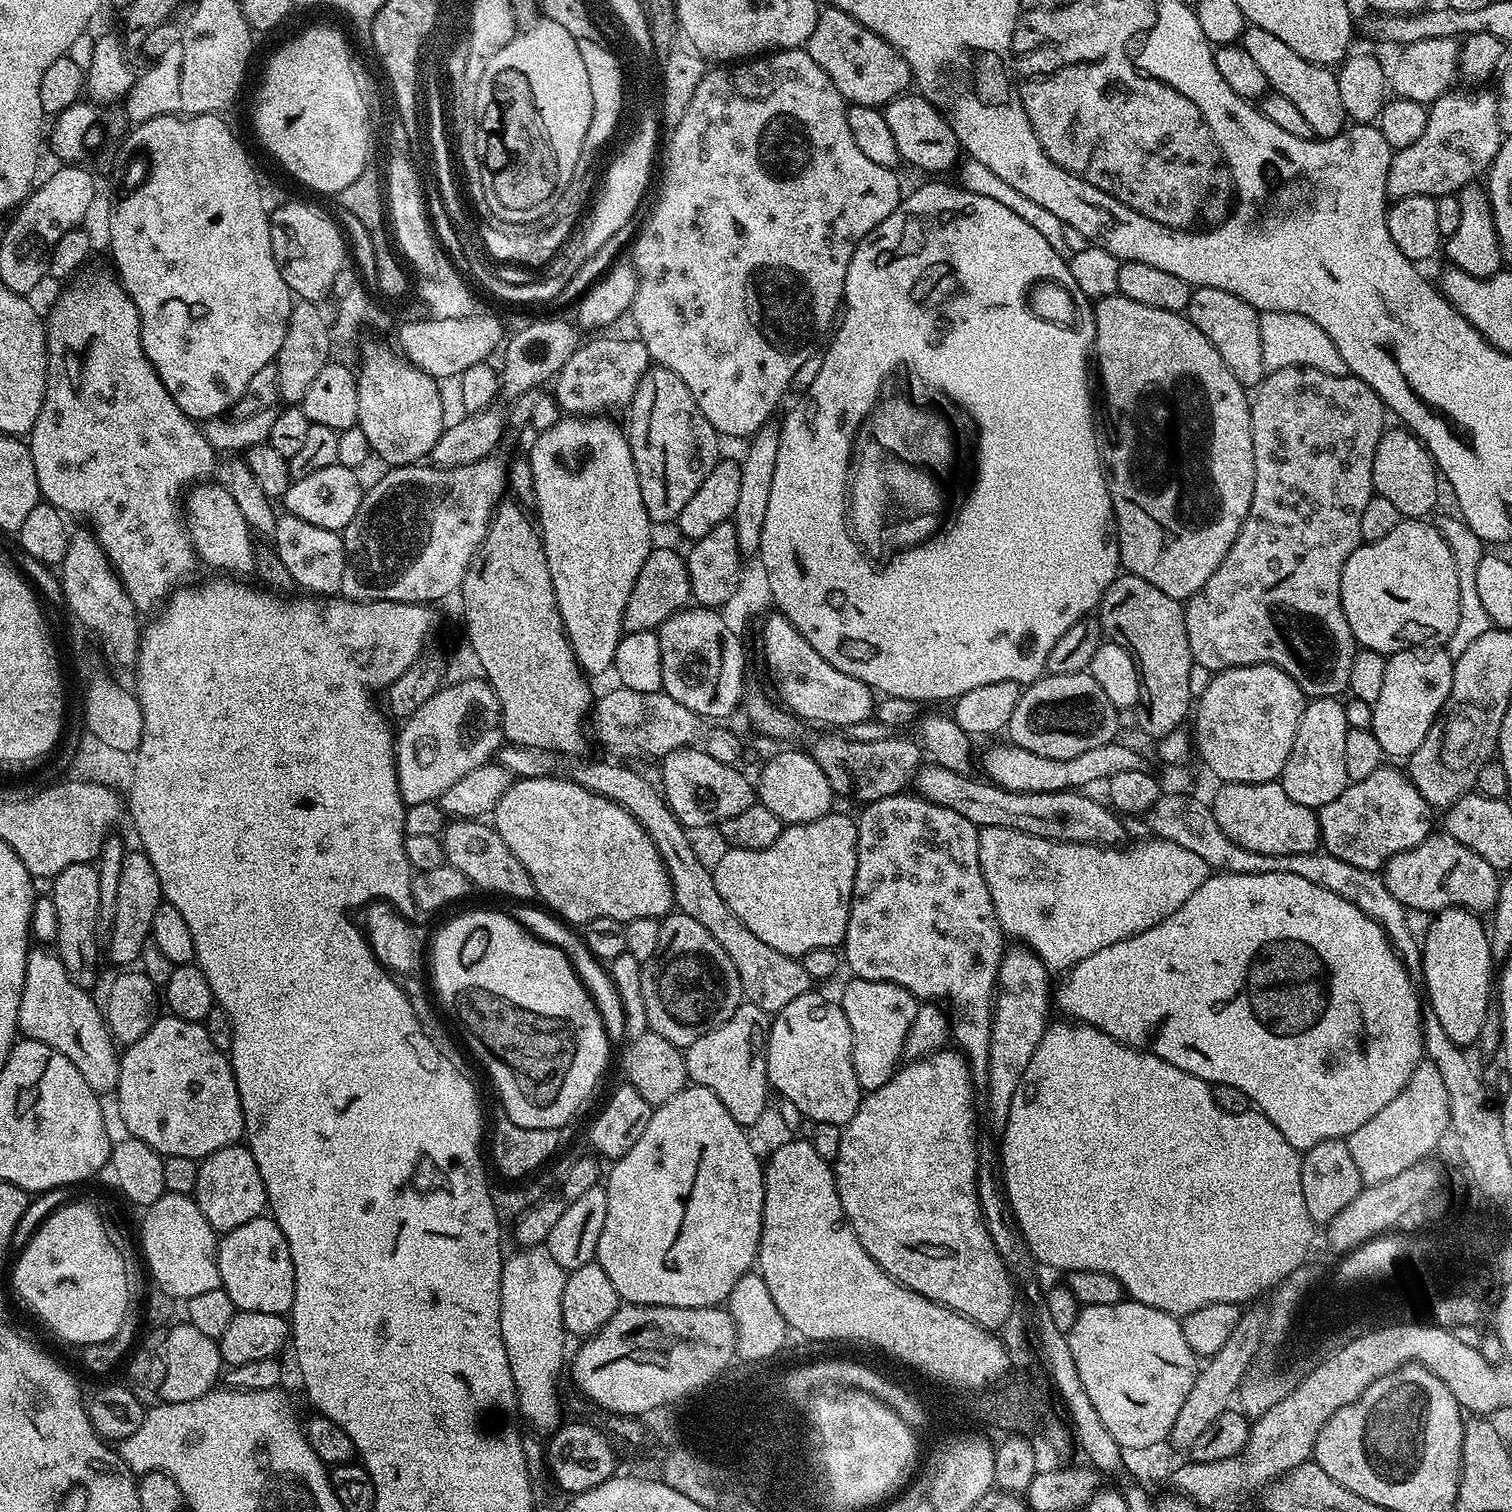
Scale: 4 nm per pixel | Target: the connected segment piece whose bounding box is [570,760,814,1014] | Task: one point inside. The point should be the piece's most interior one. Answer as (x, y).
(770, 980)

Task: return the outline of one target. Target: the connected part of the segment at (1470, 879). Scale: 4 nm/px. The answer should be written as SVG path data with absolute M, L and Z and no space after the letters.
M1433 834L1422 843L1389 858L1382 869L1386 887L1406 909L1435 914L1448 908L1467 908L1477 914L1491 913L1498 902L1501 877L1497 869L1453 836Z

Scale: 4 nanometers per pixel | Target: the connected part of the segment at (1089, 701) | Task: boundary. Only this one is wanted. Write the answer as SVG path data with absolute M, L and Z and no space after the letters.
M1091 671L1045 674L1021 691L1006 736L1016 746L1045 758L1070 759L1115 741L1120 728L1116 716L1118 709L1106 698L1102 686L1094 682Z

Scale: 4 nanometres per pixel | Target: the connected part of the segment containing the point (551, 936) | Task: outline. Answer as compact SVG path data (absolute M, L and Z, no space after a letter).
M516 906L516 909L511 909L510 914L527 932L533 932L539 940L553 944L554 947L562 949L567 954L568 959L572 962L572 967L576 969L577 976L584 983L588 995L591 996L593 1002L596 1003L597 1010L600 1011L600 1020L604 1024L604 1032L609 1041L616 1042L616 1040L625 1039L628 1019L624 1013L622 998L614 986L609 969L593 956L592 951L584 945L583 939L577 933L575 936L571 932L573 929L563 919L557 918L551 911L545 910L543 907L540 907L541 909L528 907L532 906Z

